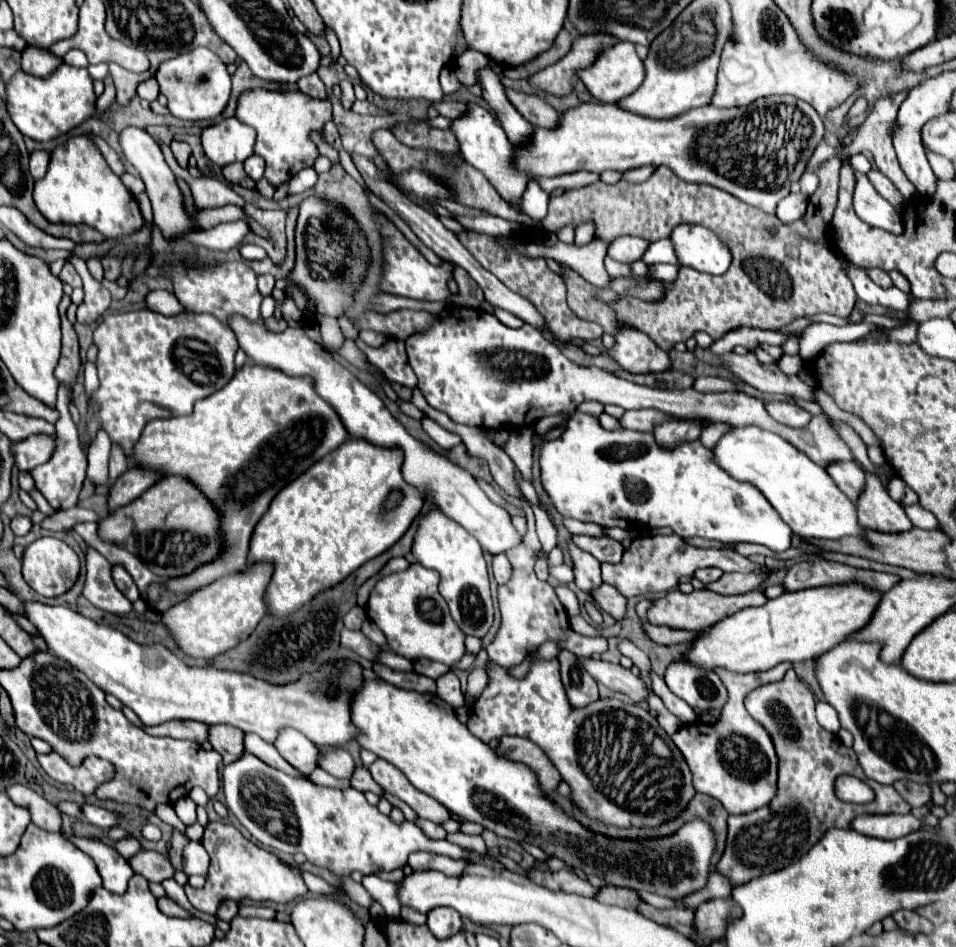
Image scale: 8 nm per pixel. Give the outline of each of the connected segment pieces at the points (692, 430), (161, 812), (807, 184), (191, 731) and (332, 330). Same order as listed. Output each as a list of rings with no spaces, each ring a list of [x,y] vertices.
[[[675,419],[655,425],[653,435],[661,447],[675,447],[675,443],[699,439],[703,425],[705,421],[701,419]]]
[[[158,805],[154,812],[163,822],[171,825],[174,829],[182,833],[185,833],[186,826],[178,818],[172,805]]]
[[[803,173],[799,183],[801,183],[801,193],[803,195],[811,195],[819,187],[819,179],[817,179],[815,173]]]
[[[167,721],[163,725],[155,725],[155,727],[141,727],[145,733],[149,735],[157,735],[157,737],[175,737],[175,739],[189,739],[195,741],[199,745],[203,745],[207,741],[207,725],[199,723],[199,721]]]
[[[323,315],[323,317],[319,319],[319,327],[321,327],[321,337],[323,337],[325,345],[331,347],[331,349],[339,349],[345,337],[343,337],[343,333],[341,333],[341,329],[339,329],[337,319]]]

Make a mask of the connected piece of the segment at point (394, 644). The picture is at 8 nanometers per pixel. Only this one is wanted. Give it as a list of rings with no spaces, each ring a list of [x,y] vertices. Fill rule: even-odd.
[[[413,563],[407,571],[393,573],[377,581],[367,603],[367,617],[385,633],[393,653],[417,661],[429,659],[451,667],[465,655],[465,637],[449,615],[445,599],[437,591],[439,573]]]

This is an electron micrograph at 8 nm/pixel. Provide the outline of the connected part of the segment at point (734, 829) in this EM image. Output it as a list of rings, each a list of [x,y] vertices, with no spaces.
[[[793,669],[787,671],[783,681],[769,683],[769,685],[763,685],[763,687],[751,691],[745,697],[745,707],[753,719],[757,719],[759,723],[763,723],[763,727],[767,727],[769,735],[775,741],[775,749],[779,755],[779,791],[769,807],[757,809],[757,811],[747,813],[747,815],[731,815],[729,817],[727,845],[725,845],[723,857],[715,865],[715,871],[723,873],[723,877],[727,877],[733,887],[743,885],[755,877],[779,871],[779,869],[795,863],[801,855],[805,855],[823,837],[823,833],[827,829],[831,829],[831,827],[849,829],[849,823],[861,813],[901,813],[903,815],[903,813],[911,811],[911,805],[891,785],[879,785],[879,783],[873,783],[871,779],[869,779],[869,787],[875,791],[875,801],[869,805],[845,803],[833,793],[833,779],[837,779],[839,775],[853,775],[861,781],[867,781],[867,777],[857,761],[855,751],[845,747],[845,755],[843,755],[843,743],[839,741],[839,737],[825,731],[817,723],[815,697],[813,697],[811,689],[795,675]]]

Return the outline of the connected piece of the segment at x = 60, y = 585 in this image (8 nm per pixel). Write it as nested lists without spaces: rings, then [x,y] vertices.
[[[41,537],[25,547],[23,579],[39,595],[43,595],[43,597],[47,597],[47,593],[49,593],[49,597],[63,595],[65,591],[69,591],[73,587],[73,583],[77,581],[77,575],[79,575],[79,559],[65,541],[55,539],[55,537]]]

